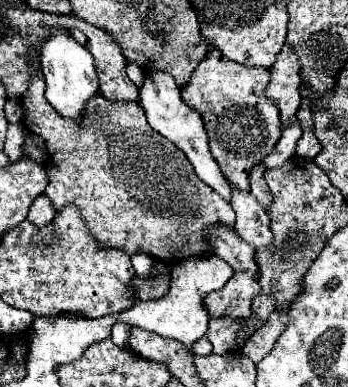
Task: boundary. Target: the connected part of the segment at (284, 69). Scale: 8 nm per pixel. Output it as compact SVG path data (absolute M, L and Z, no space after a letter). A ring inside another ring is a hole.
M284 43L284 47L278 53L276 63L270 67L272 79L266 89L266 95L278 105L282 125L286 127L286 121L290 115L294 115L300 107L300 59L294 53L294 49Z

